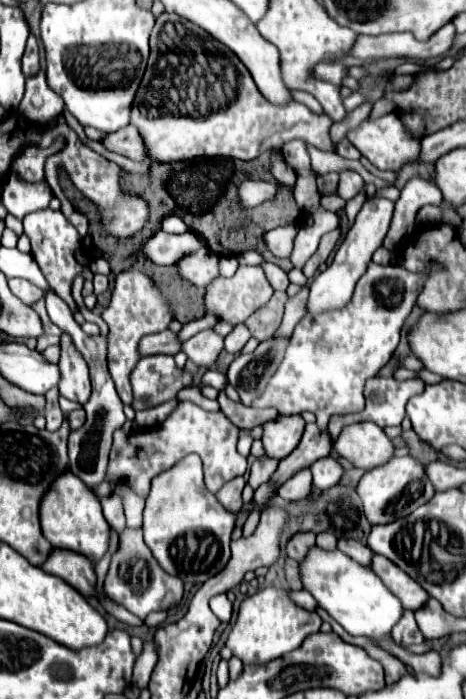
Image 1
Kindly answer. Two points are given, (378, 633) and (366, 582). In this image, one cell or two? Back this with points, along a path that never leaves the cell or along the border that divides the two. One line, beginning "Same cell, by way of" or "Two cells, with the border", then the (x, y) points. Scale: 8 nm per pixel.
Same cell, by way of (366, 608)

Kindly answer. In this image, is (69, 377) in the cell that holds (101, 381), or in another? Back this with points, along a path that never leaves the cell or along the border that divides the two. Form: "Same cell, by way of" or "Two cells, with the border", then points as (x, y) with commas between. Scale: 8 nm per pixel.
Two cells, with the border (62, 331), (72, 336), (73, 344), (80, 351), (81, 356), (84, 356), (88, 364), (91, 395), (88, 402), (83, 406)

